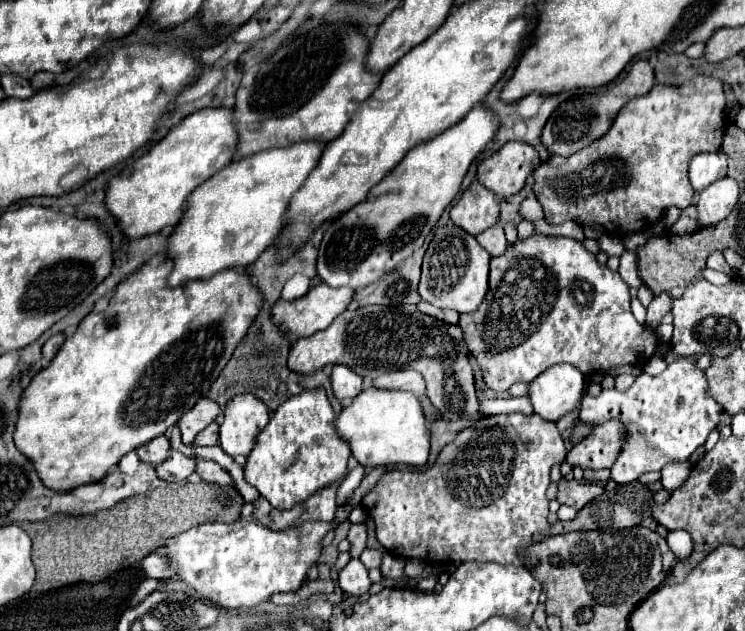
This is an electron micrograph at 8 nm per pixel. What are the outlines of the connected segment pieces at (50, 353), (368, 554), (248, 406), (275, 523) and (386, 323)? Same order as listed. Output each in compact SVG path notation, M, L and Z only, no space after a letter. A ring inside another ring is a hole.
M56 334L56 336L52 336L52 338L42 346L42 356L46 356L46 358L52 360L52 358L56 356L56 352L60 350L62 342L64 342L64 334Z
M366 548L366 550L362 552L360 560L362 560L362 564L364 564L366 568L380 568L380 564L382 564L382 552L380 552L380 550L370 550L370 548Z
M240 394L232 398L220 424L220 448L232 458L248 456L268 420L266 404L254 394Z
M260 498L260 500L254 500L252 516L256 522L260 522L262 526L266 526L270 530L286 530L294 520L300 518L302 510L304 510L302 504L294 506L292 510L278 510L278 508L270 506L268 500Z
M362 306L336 316L332 326L290 348L288 368L298 374L314 374L326 364L344 364L362 378L376 378L384 372L412 368L426 380L426 392L444 420L460 420L478 412L474 374L468 362L468 348L460 326L440 322L420 312L406 312L392 306Z

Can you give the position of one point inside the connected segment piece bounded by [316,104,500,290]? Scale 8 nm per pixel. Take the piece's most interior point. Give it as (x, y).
(374, 237)

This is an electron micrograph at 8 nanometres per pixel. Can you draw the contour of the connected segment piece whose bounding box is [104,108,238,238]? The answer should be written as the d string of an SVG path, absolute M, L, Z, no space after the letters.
M204 108L172 126L148 154L108 180L104 202L108 212L118 220L124 236L144 238L144 234L156 234L168 226L176 226L188 194L232 162L236 142L238 134L232 124L232 108Z

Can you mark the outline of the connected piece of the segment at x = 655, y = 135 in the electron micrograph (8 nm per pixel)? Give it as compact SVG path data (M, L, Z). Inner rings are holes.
M698 76L698 78L692 78L688 80L684 86L680 88L672 88L672 86L654 86L648 94L644 96L638 96L634 100L630 100L616 116L612 128L608 130L608 134L604 134L602 138L594 140L590 146L582 148L580 152L572 154L570 158L564 158L564 156L550 156L550 160L542 162L536 170L534 170L534 194L538 198L538 202L542 204L544 208L544 218L548 224L564 224L566 220L576 220L576 222L596 222L604 228L606 234L612 234L612 236L618 236L618 238L624 238L622 234L632 234L632 232L642 232L650 226L654 226L662 214L670 208L670 206L676 206L676 208L686 208L692 204L692 198L694 198L694 190L690 186L690 180L688 180L688 164L692 160L692 156L696 154L702 154L702 152L716 152L720 150L722 146L722 138L724 138L724 132L726 132L726 124L724 124L724 106L726 106L726 100L724 100L724 86L716 80L716 78L704 78L704 76Z

